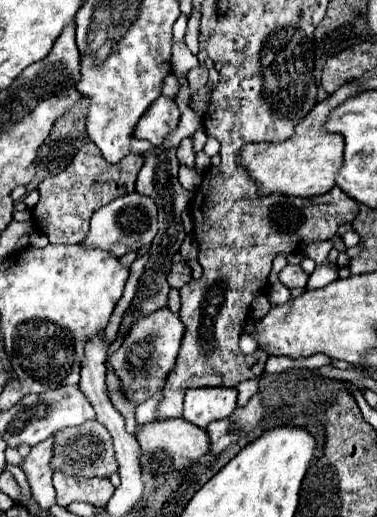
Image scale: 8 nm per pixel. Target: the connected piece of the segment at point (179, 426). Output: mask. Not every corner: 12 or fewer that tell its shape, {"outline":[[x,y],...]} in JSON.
{"outline":[[183,418],[137,432],[145,474],[181,470],[211,448]]}

